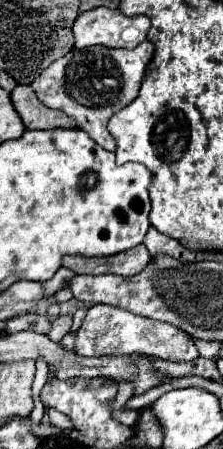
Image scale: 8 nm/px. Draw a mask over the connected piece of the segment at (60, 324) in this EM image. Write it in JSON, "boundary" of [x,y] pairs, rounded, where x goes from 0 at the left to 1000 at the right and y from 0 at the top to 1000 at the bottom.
{"boundary":[[[265,702],[247,715],[238,715],[238,733],[211,742],[229,759],[274,759],[309,733],[318,733],[318,719],[327,719],[327,702]]]}

